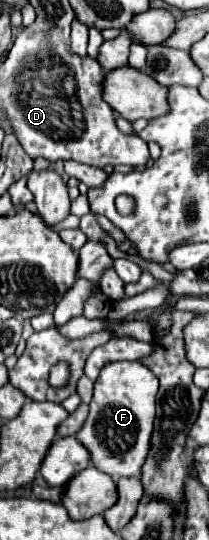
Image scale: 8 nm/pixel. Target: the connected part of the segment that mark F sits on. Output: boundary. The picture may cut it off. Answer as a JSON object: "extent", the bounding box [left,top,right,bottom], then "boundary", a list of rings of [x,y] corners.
{"extent":[76,361,158,477],"boundary":[[[114,361],[108,363],[96,383],[90,403],[90,415],[84,429],[76,435],[80,443],[90,451],[92,463],[116,477],[138,477],[150,451],[152,427],[154,427],[154,397],[158,381],[150,369],[144,369],[138,361]]]}

